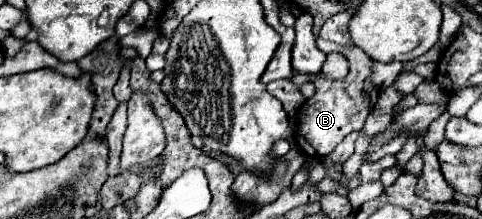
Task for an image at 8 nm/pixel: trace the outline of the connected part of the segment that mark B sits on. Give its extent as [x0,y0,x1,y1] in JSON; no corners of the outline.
[296,38,380,158]

